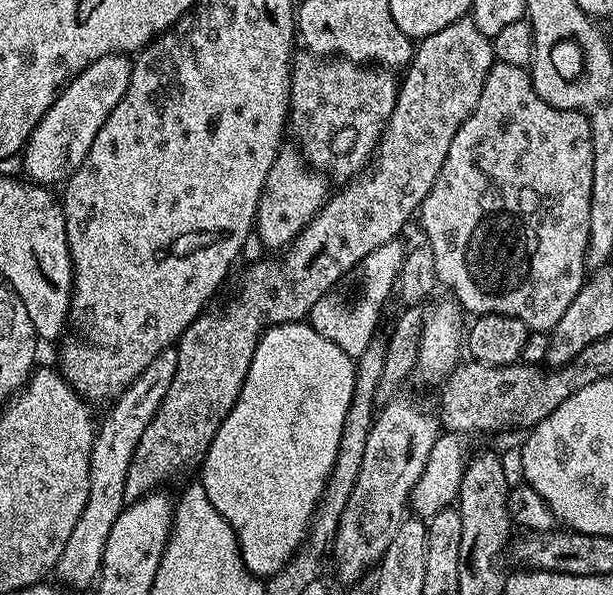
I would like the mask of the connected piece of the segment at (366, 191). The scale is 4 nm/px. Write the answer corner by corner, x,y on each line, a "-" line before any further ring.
470,17
452,21
445,29
440,29
416,44
413,57
409,66
404,68
397,89
395,109
367,170
342,186
338,195
337,192
330,194
320,213
298,233
288,247
269,257
273,259
262,257
256,263
248,264
244,268
245,276
237,287
237,296
222,311
206,310
177,340
175,377
171,377
171,389
167,389
163,405
159,405
155,417
151,417
151,425
147,425
143,437
139,437
139,445
135,445
135,455
131,457
131,465
127,469
127,485
123,489
126,501
150,495
164,488
168,479
175,478
192,463
193,466
200,464
215,433
219,433
219,425
227,413
231,413
243,389
247,369
251,369
255,349
266,329
280,323
302,322
315,303
328,296
333,291
332,287
352,267
353,270
360,268
369,253
374,253
379,246
402,234
400,231
408,225
409,218
412,215
414,218
420,212
421,202
427,193
431,193
431,185
435,185
435,177
439,177
439,169
443,169
443,161
447,161
447,149
451,149
451,141
455,141
459,125
463,125
463,121
471,117
475,105
479,105
487,73
493,68
494,62
492,38
481,33

